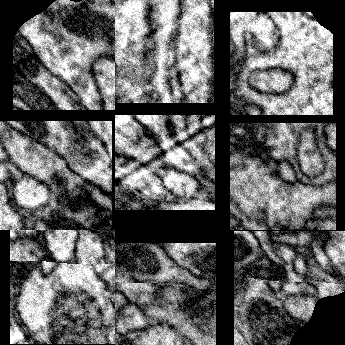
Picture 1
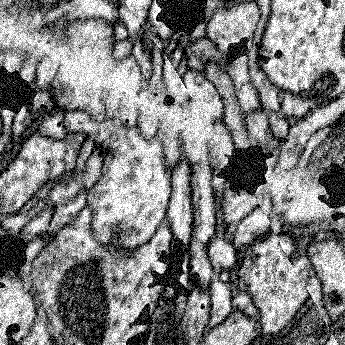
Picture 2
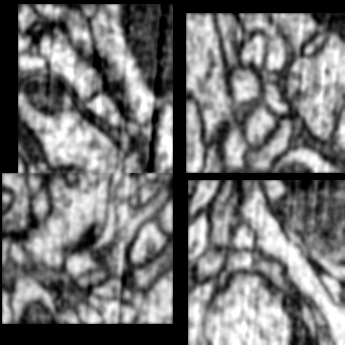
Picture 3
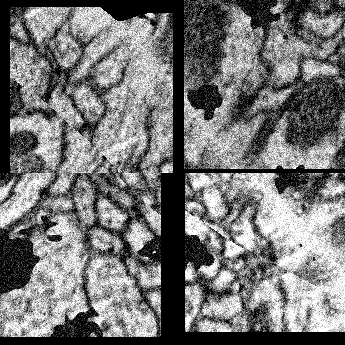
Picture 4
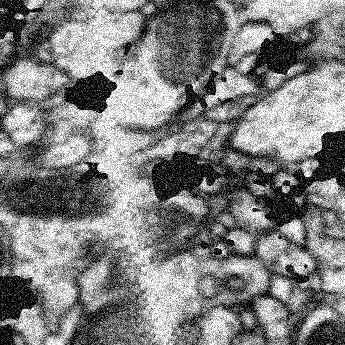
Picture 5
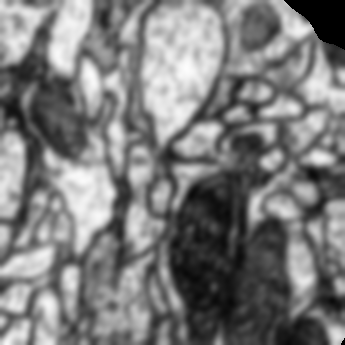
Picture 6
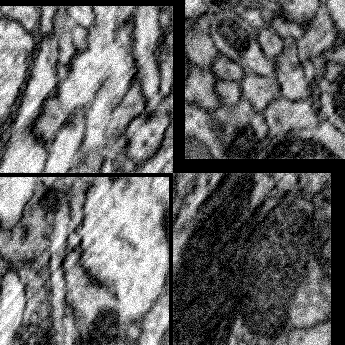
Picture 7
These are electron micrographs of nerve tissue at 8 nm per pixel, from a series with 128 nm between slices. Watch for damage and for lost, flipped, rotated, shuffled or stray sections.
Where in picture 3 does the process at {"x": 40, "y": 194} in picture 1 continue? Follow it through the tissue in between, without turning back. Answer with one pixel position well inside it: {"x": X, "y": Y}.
{"x": 244, "y": 83}

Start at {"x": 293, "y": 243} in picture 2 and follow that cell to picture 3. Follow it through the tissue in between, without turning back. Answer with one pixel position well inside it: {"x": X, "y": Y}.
{"x": 272, "y": 97}

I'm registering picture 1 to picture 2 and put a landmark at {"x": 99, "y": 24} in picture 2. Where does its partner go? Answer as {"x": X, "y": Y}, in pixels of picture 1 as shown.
{"x": 311, "y": 212}

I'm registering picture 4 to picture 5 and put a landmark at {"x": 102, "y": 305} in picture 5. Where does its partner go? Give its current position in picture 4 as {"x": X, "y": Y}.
{"x": 283, "y": 106}

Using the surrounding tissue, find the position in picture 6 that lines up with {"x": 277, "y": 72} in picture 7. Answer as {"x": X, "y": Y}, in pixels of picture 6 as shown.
{"x": 308, "y": 130}

